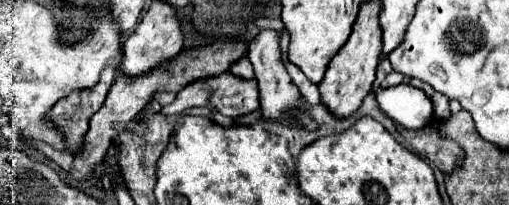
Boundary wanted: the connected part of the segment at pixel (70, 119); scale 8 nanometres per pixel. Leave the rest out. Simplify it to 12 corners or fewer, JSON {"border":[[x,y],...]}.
{"border":[[117,69],[91,89],[71,91],[47,113],[79,155],[89,119],[101,109]]}

